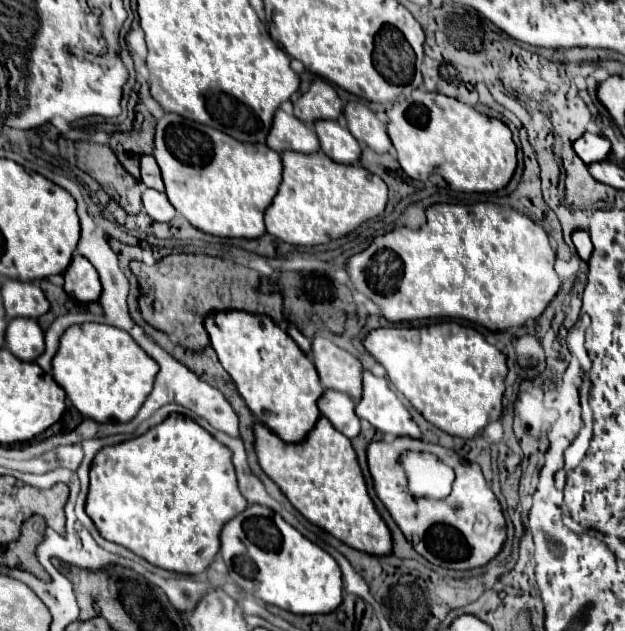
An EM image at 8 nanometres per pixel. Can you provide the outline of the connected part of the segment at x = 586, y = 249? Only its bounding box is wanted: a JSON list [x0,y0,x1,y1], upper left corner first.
[573,230,593,260]

